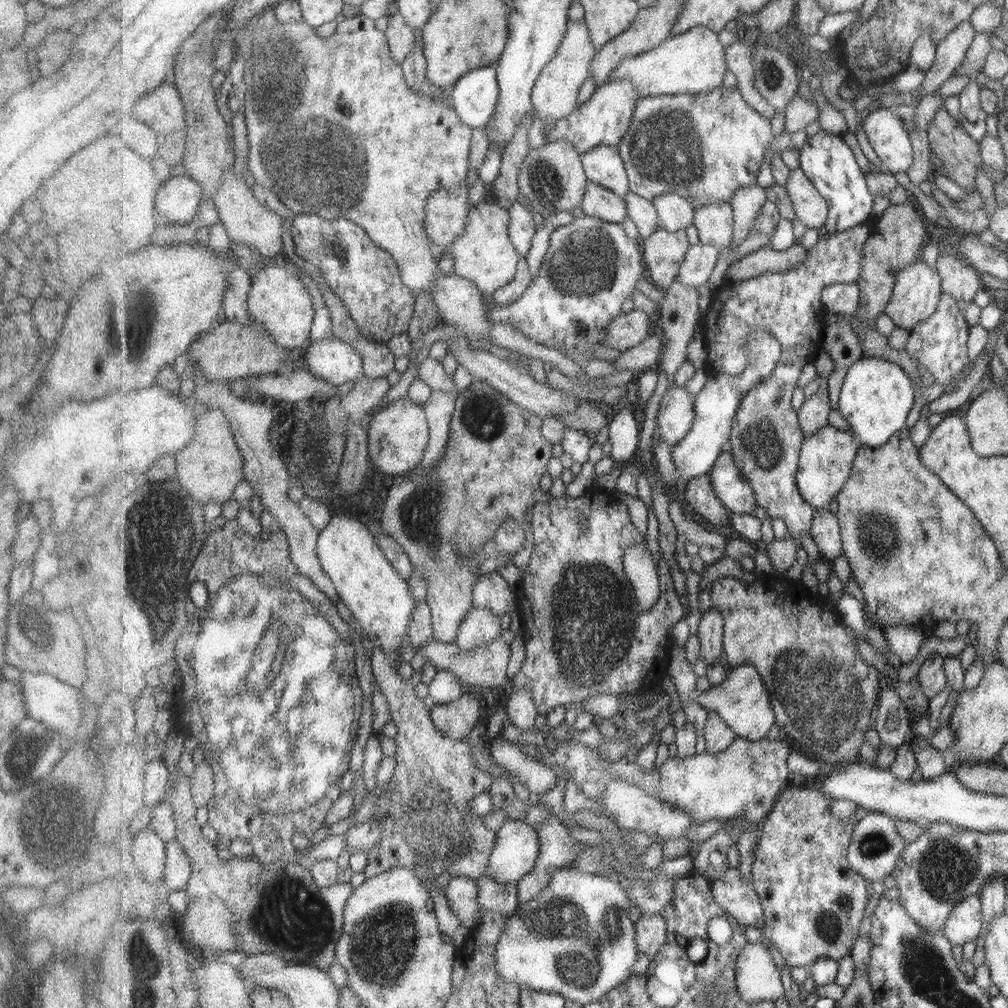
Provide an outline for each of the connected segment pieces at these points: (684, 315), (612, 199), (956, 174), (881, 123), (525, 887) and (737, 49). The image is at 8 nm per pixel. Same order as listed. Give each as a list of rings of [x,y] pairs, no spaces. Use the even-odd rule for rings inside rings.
[[[675,281],[668,289],[664,290],[664,296],[660,303],[660,320],[657,324],[660,326],[660,334],[663,335],[665,346],[661,352],[660,368],[667,376],[667,387],[671,388],[673,385],[673,378],[677,374],[677,370],[687,362],[687,348],[691,344],[695,328],[697,328],[699,321],[699,307],[700,292],[695,286],[685,285],[683,281]]]
[[[591,180],[587,184],[581,209],[586,215],[615,224],[625,222],[629,216],[626,199]]]
[[[944,107],[937,110],[934,120],[929,124],[929,140],[930,149],[935,151],[935,155],[939,155],[943,159],[945,165],[945,176],[953,180],[965,194],[973,194],[977,190],[977,168],[981,168],[982,172],[988,176],[994,184],[1001,183],[1007,174],[1004,170],[993,170],[991,166],[987,166],[983,162],[981,144],[961,126],[961,122],[955,119]]]
[[[876,108],[862,119],[863,130],[885,170],[907,172],[914,165],[914,144],[910,130],[892,108]]]
[[[554,816],[545,818],[536,829],[541,852],[535,868],[518,882],[518,898],[522,903],[535,900],[550,885],[557,869],[567,867],[581,856],[583,842],[569,834],[569,825]]]
[[[735,42],[726,48],[726,60],[729,70],[737,80],[736,86],[746,101],[761,115],[771,117],[777,111],[756,87],[756,68],[752,55],[756,44]]]

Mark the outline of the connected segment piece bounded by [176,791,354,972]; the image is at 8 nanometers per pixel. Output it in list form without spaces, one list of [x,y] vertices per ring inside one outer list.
[[[189,791],[189,800],[183,800],[179,802],[179,806],[183,804],[183,808],[179,808],[179,836],[177,836],[177,841],[183,847],[184,852],[186,853],[189,861],[189,866],[191,868],[188,880],[186,881],[185,892],[188,897],[188,907],[186,909],[184,920],[183,920],[183,934],[184,937],[187,937],[187,941],[197,946],[203,946],[203,952],[211,950],[216,950],[215,953],[222,954],[234,953],[243,951],[249,953],[250,955],[257,954],[277,954],[279,956],[284,956],[287,960],[290,960],[292,963],[298,963],[303,966],[317,966],[322,970],[329,971],[331,966],[335,965],[336,959],[336,947],[338,946],[339,940],[343,938],[344,931],[344,922],[346,918],[344,917],[345,909],[347,908],[347,903],[351,898],[351,895],[354,893],[354,888],[350,883],[338,883],[327,888],[320,887],[316,884],[315,879],[313,878],[312,872],[309,869],[308,862],[299,862],[297,864],[291,864],[291,862],[277,862],[273,864],[263,864],[259,860],[253,860],[253,856],[247,856],[246,858],[235,858],[231,857],[229,860],[219,860],[216,855],[216,849],[212,843],[209,843],[208,840],[202,837],[200,831],[200,825],[195,820],[196,807],[190,796]]]

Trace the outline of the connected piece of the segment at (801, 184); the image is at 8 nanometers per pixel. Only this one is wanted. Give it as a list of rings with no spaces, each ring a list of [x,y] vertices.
[[[801,167],[792,170],[791,178],[785,185],[795,203],[797,217],[807,228],[826,226],[830,216],[830,202],[817,190],[814,182],[803,172]]]

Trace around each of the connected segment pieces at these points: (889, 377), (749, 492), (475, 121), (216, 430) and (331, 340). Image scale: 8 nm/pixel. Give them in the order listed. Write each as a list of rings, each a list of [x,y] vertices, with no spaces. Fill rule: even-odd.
[[[863,356],[851,365],[842,386],[838,409],[851,423],[862,446],[878,448],[887,445],[895,433],[906,427],[913,406],[915,385],[909,373],[887,359]]]
[[[729,443],[708,476],[713,482],[717,497],[732,514],[755,515],[757,496],[744,470],[738,466]]]
[[[496,64],[471,70],[452,89],[454,110],[471,128],[487,129],[499,105],[499,81]]]
[[[209,409],[199,415],[195,424],[193,442],[175,455],[176,476],[183,491],[193,500],[204,505],[212,501],[223,504],[234,500],[236,489],[246,480],[245,456],[235,441],[231,422],[225,418],[221,409]]]
[[[333,336],[310,343],[303,367],[335,386],[357,381],[365,374],[363,355],[351,343]]]

